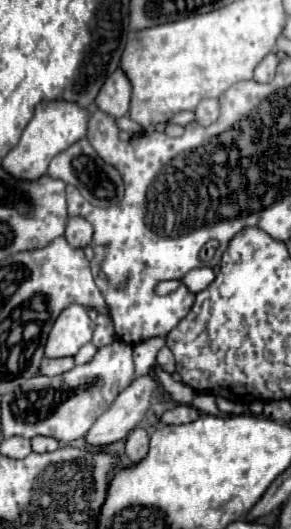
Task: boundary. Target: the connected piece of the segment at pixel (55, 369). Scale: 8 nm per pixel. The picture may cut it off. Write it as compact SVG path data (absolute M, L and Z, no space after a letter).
M43 358L39 372L43 376L59 376L63 372L69 372L73 366L75 366L75 360L73 358L55 358L55 360Z

